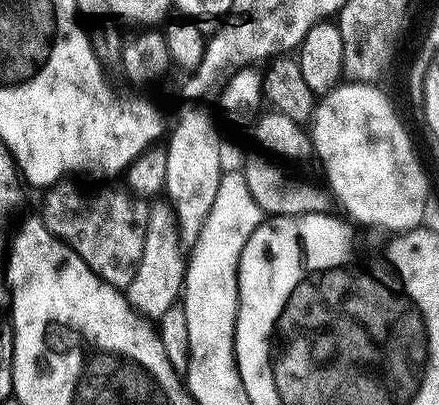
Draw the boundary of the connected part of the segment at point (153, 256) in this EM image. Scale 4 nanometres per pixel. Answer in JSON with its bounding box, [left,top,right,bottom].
[127,202,187,322]

